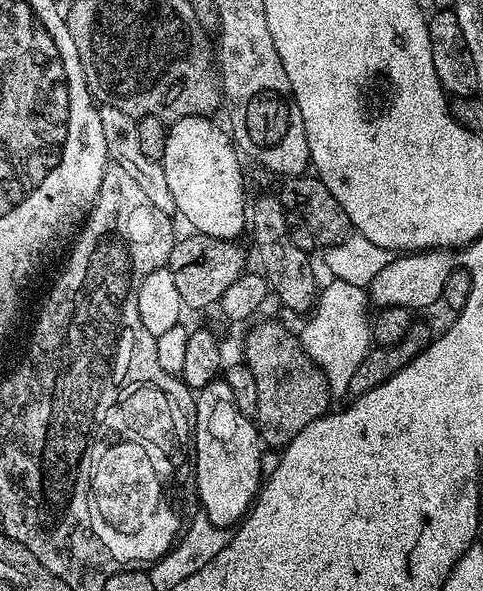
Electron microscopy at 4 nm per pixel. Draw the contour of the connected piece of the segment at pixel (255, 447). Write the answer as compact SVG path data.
M226 380L208 383L208 387L197 390L194 398L194 483L198 487L198 505L201 512L221 527L234 527L250 511L264 484L262 458L264 446L260 440L258 426L237 407L236 397Z

